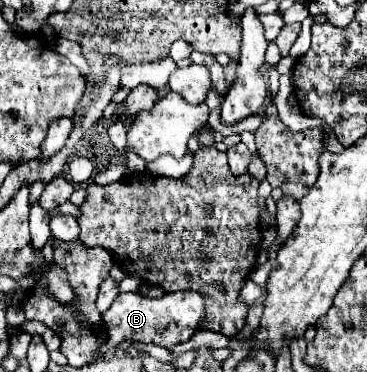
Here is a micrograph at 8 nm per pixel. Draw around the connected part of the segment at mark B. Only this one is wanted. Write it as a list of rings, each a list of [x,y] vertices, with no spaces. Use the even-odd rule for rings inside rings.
[[[195,290],[167,292],[159,300],[149,298],[141,292],[123,292],[103,314],[109,332],[101,352],[121,344],[123,340],[137,340],[143,344],[159,344],[163,348],[173,348],[177,344],[187,342],[197,330],[201,330],[203,316],[205,316],[203,296]]]

